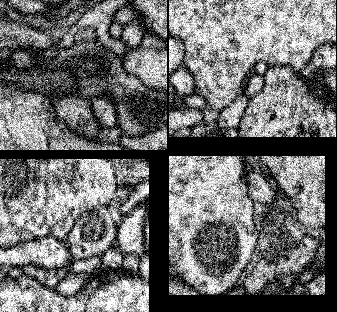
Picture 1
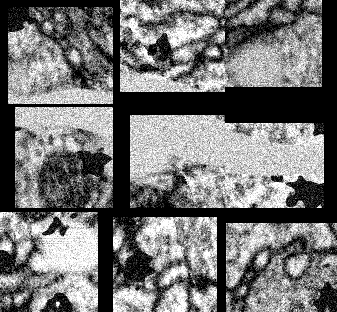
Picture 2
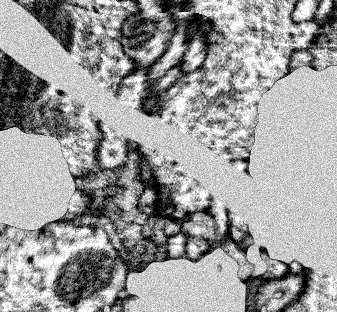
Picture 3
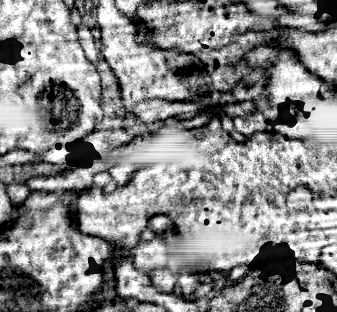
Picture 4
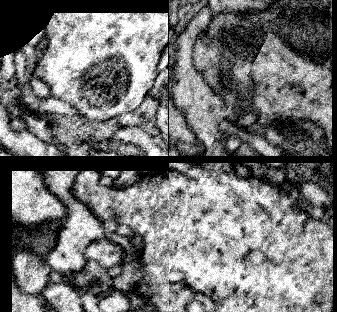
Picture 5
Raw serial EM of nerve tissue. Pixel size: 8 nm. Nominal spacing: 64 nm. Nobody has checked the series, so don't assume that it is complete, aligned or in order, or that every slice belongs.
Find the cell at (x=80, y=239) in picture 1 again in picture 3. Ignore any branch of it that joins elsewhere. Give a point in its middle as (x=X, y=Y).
(x=145, y=31)

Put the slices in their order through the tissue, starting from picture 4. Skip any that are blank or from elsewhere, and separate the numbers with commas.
4, 5, 2, 3, 1

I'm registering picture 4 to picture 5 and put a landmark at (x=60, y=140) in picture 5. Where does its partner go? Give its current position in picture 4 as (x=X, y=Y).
(x=59, y=181)

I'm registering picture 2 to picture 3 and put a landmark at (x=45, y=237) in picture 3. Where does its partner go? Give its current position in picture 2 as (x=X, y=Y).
(x=68, y=83)

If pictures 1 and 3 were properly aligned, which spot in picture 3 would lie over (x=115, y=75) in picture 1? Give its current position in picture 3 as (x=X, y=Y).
(x=237, y=252)

